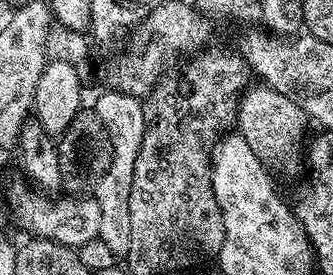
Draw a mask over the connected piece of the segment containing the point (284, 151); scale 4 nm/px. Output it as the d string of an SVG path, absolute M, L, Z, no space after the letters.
M251 85L243 90L242 97L238 100L237 133L241 134L248 148L252 148L252 152L256 152L258 159L268 168L294 166L298 158L300 162L304 154L304 139L307 137L306 124L308 125L308 117L305 112L287 96L268 85Z

